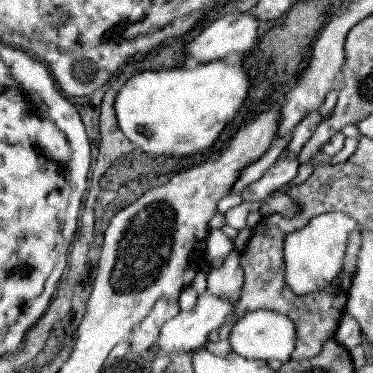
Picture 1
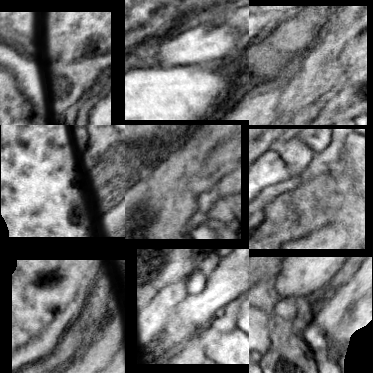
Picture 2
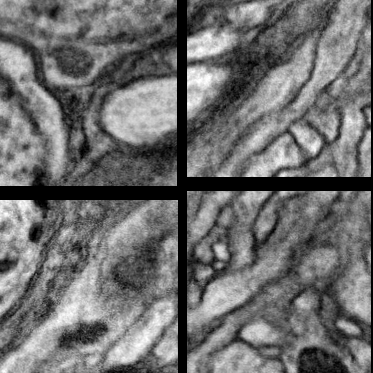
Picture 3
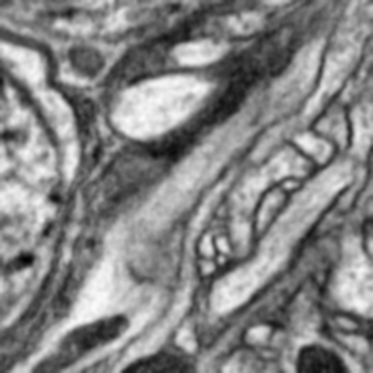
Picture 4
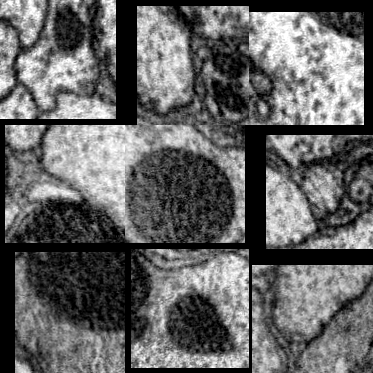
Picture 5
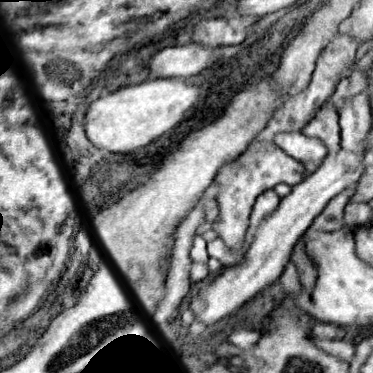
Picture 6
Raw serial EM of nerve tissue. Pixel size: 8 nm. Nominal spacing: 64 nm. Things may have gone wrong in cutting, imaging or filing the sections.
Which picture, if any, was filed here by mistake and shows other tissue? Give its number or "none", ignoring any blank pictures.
5

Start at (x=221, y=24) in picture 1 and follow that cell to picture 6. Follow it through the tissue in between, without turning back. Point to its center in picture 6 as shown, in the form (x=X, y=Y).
(x=189, y=61)

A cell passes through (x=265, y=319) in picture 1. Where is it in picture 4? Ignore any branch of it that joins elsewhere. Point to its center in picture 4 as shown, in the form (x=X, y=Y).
(x=258, y=336)

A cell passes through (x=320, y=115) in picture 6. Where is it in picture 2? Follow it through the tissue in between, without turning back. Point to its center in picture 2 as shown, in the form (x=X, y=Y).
(x=322, y=138)

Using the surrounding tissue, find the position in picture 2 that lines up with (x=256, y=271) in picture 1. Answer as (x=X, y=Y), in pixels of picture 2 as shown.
(x=251, y=274)

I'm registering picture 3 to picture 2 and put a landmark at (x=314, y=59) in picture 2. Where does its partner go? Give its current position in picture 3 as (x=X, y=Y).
(x=324, y=42)

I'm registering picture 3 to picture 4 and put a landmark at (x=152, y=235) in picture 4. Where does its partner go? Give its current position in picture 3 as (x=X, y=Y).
(x=141, y=241)

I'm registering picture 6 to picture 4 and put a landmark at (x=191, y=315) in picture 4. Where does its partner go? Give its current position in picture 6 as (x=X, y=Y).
(x=173, y=325)

